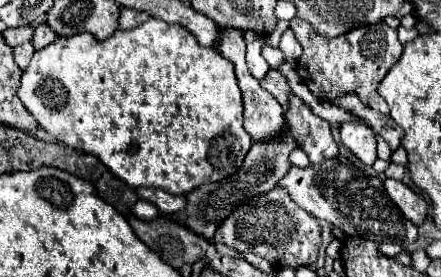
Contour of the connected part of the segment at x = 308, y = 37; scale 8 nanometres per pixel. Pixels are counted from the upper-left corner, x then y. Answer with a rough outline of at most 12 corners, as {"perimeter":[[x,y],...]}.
{"perimeter":[[298,16],[296,70],[314,96],[352,92],[388,114],[376,86],[402,56],[386,22],[332,40]]}

